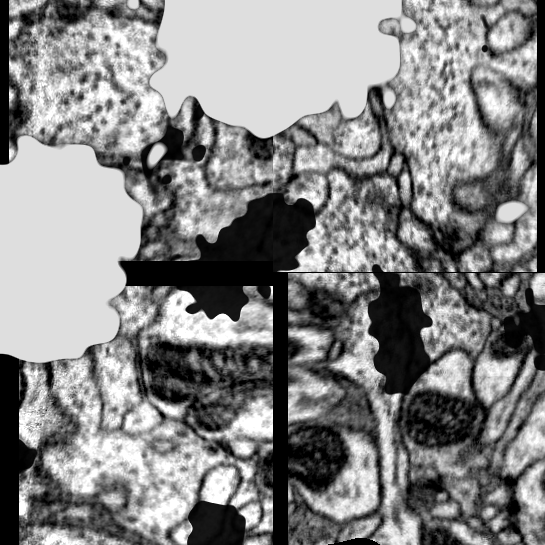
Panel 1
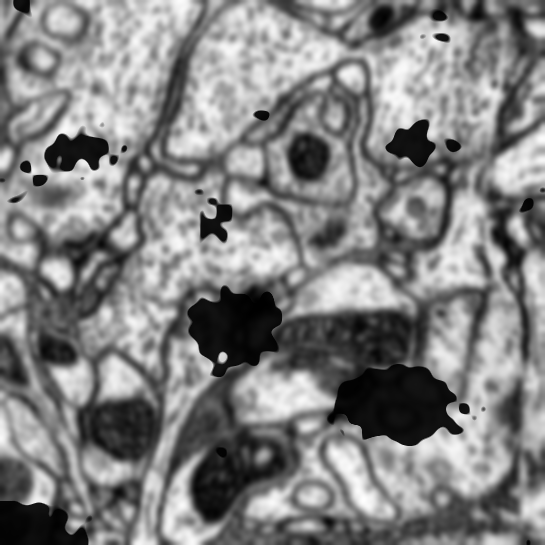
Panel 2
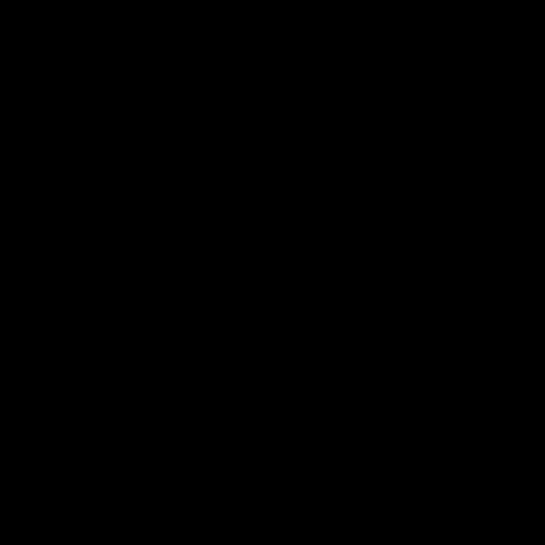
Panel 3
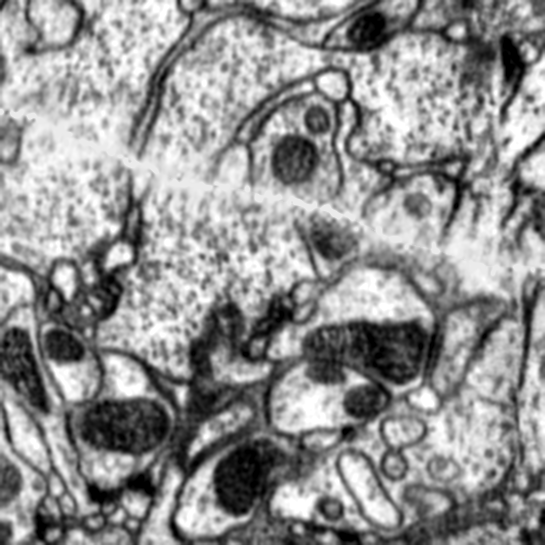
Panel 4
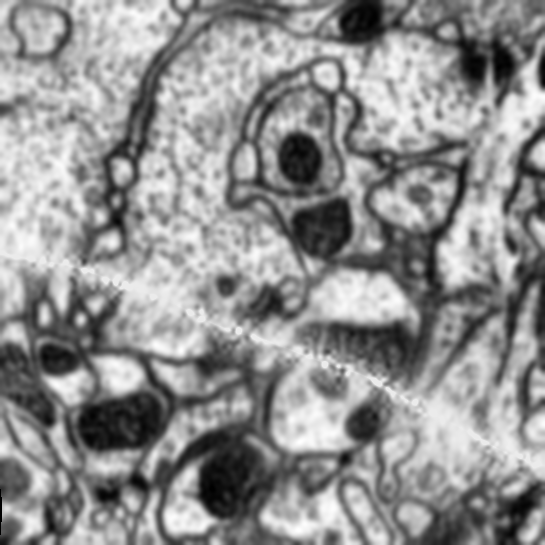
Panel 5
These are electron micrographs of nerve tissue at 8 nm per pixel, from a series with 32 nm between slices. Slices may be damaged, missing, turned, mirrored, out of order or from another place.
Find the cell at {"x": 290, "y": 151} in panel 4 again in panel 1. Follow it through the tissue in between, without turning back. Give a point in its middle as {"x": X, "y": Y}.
{"x": 269, "y": 147}

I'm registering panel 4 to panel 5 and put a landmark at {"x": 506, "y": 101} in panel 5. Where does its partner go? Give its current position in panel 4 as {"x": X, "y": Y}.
{"x": 512, "y": 105}

